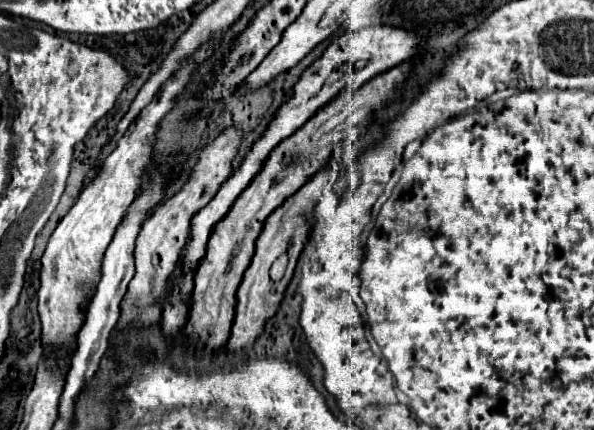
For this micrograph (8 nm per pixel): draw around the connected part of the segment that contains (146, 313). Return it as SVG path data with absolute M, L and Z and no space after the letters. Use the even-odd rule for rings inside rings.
M228 127L228 129L220 131L220 135L212 143L208 143L208 147L202 149L196 165L190 171L188 181L182 185L182 189L176 195L172 195L146 221L146 225L142 227L142 235L138 235L138 247L134 249L136 275L130 281L128 293L122 301L122 315L120 315L118 327L126 327L128 323L148 327L160 317L160 309L158 309L156 301L162 295L166 279L172 273L172 269L186 245L186 239L190 233L190 219L214 199L220 185L232 175L232 161L238 155L242 141L244 141L244 133L240 127Z

